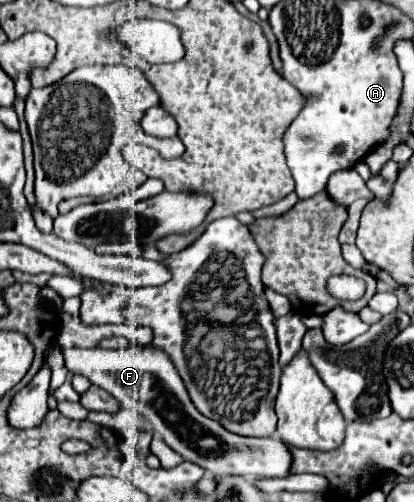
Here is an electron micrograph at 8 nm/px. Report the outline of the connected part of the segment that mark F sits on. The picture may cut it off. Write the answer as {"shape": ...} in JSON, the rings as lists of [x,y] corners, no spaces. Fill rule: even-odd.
{"shape":[[[130,346],[130,348],[122,348],[122,350],[108,350],[108,348],[92,348],[92,350],[84,350],[84,348],[70,348],[64,350],[64,366],[70,374],[80,374],[86,376],[94,386],[104,388],[106,392],[110,392],[122,408],[134,410],[136,414],[142,414],[154,428],[154,432],[158,432],[158,436],[172,448],[176,450],[180,456],[184,456],[184,460],[196,462],[198,466],[202,466],[204,470],[212,472],[214,476],[222,476],[222,474],[242,474],[246,478],[284,478],[288,476],[290,470],[290,450],[286,448],[284,442],[274,440],[274,438],[244,438],[238,434],[228,432],[224,426],[220,426],[218,422],[202,416],[196,406],[192,404],[192,400],[188,398],[188,392],[184,388],[184,382],[174,366],[174,362],[170,360],[170,356],[154,346]]]}

